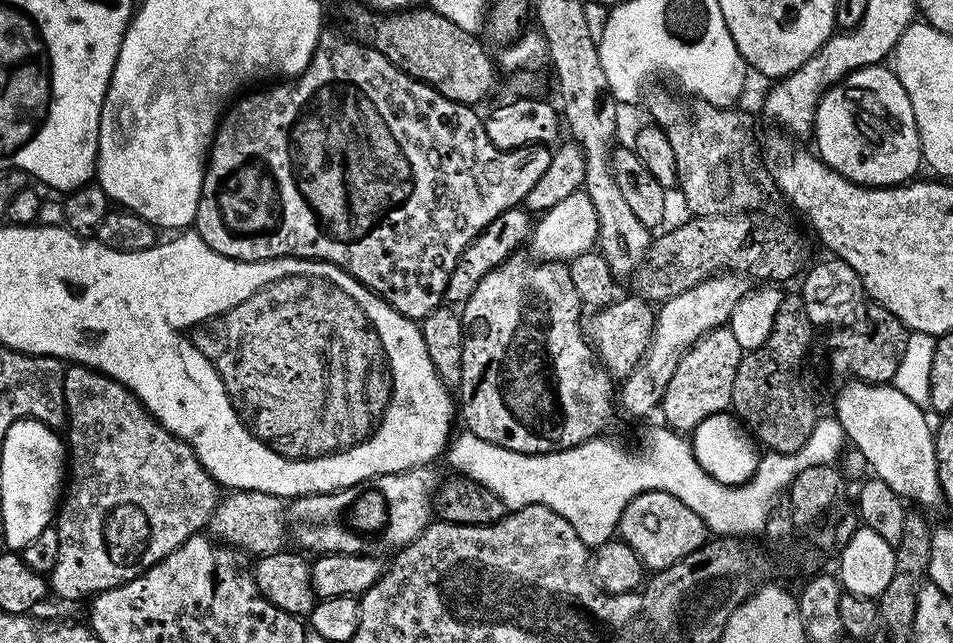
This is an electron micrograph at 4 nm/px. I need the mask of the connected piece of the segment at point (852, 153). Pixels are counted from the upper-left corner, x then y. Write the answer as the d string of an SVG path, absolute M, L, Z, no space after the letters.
M888 66L859 68L825 92L816 107L815 140L815 151L820 159L838 174L853 180L856 184L874 188L895 186L911 181L917 175L915 172L922 168L918 126L914 122L910 98L902 82L898 82L895 71Z

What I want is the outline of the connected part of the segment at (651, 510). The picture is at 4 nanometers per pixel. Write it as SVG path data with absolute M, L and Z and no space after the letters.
M643 492L632 499L620 515L618 536L626 542L626 546L630 546L630 550L634 550L645 569L653 573L674 566L674 562L694 554L694 550L710 539L708 527L702 518L698 518L698 514L694 514L686 502L665 492Z

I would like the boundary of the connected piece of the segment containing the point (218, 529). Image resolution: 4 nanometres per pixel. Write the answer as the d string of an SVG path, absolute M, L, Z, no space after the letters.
M249 488L232 490L227 495L225 500L223 497L217 503L214 514L208 520L207 531L219 543L238 548L256 558L274 554L285 547L284 536L286 540L290 528L286 523L286 504L281 497Z

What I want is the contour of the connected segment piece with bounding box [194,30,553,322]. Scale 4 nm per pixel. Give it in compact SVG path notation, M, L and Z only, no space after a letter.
M321 31L312 61L301 76L295 77L294 83L276 82L271 86L261 87L264 88L261 92L249 91L244 94L249 96L241 95L223 113L206 156L194 231L200 235L202 242L206 242L206 246L226 258L277 260L283 256L293 256L299 260L330 262L349 272L371 292L377 292L386 303L394 306L394 310L398 310L398 314L402 314L407 320L419 322L445 303L448 283L458 266L458 258L466 250L466 246L470 246L473 238L486 230L486 226L490 226L490 222L494 222L498 214L523 205L530 190L534 190L534 185L538 183L538 178L546 174L546 166L550 166L552 161L553 149L548 144L527 144L521 148L494 146L488 141L484 120L476 113L475 107L459 104L438 94L438 90L430 85L398 70L378 50L355 38L349 38L343 31L340 32Z

